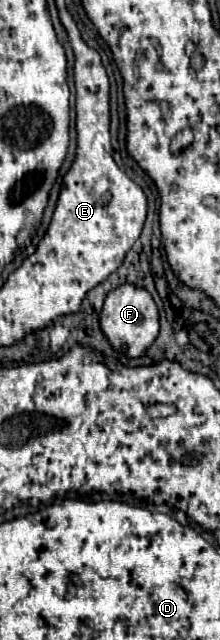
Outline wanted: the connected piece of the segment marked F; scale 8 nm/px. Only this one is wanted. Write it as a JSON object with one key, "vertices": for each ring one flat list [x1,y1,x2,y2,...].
{"vertices":[[123,284,111,290,101,312,101,330,117,352,127,354,129,358,143,356,159,334,159,310,151,294,145,288,137,288,133,284]]}

